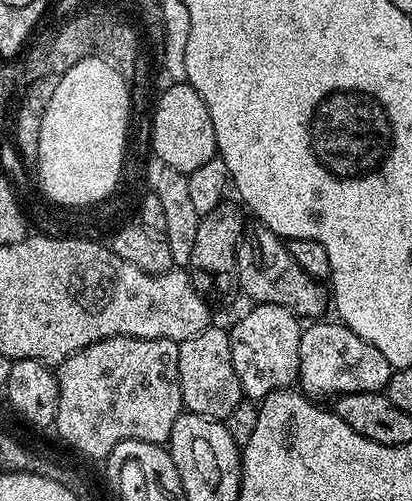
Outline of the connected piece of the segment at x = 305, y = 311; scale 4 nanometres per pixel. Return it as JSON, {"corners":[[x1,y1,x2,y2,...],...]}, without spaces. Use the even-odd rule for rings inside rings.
{"corners":[[264,227,254,233,246,232,237,245,236,284,250,297,250,302,287,307,301,319,321,319,325,308,331,305,331,293,320,280,312,277,291,255,288,244,277,234],[309,317,309,318,305,318]]}

